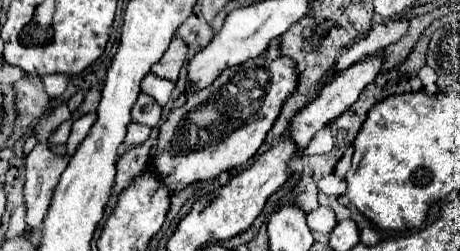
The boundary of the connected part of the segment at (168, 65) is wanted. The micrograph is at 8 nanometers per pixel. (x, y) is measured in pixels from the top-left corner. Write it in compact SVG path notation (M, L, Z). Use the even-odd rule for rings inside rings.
M175 35L170 42L170 48L162 56L162 60L158 60L152 66L152 70L157 76L176 82L180 76L180 68L186 64L186 60L188 60L188 46L186 42L182 42L182 38Z

